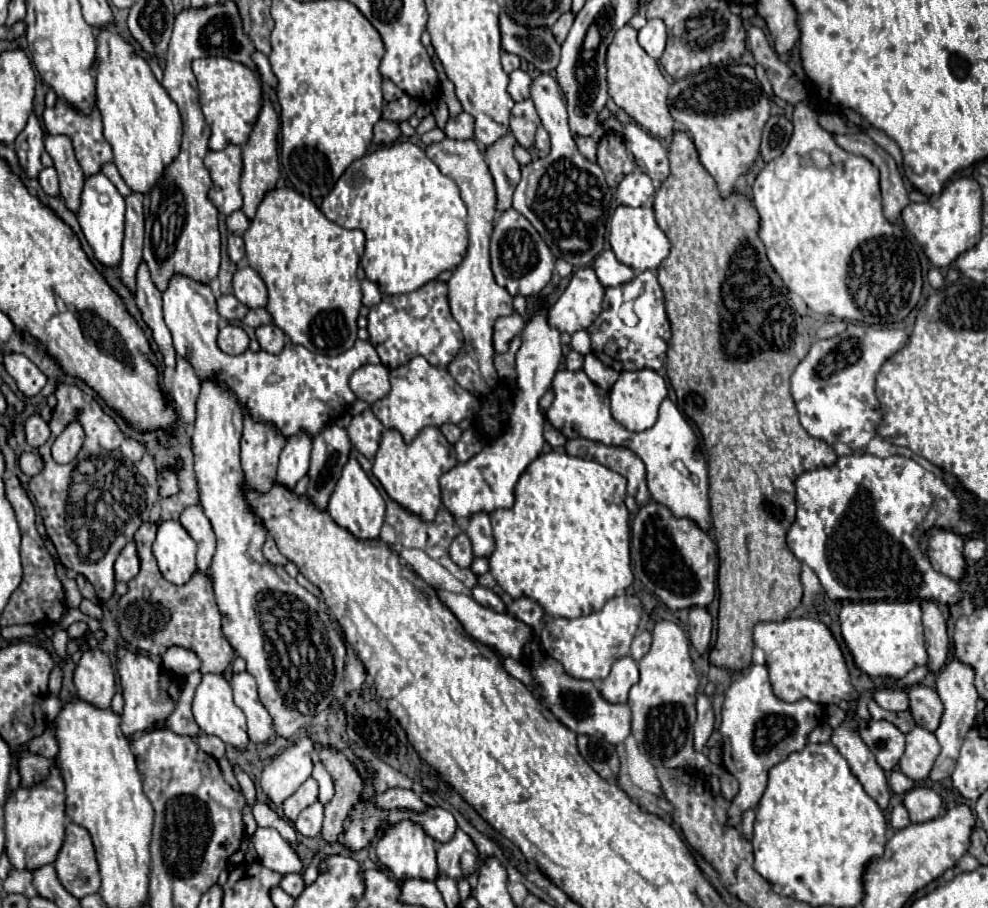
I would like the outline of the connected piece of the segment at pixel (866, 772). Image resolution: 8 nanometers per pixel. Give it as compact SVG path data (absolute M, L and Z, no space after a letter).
M847 715L847 721L839 725L831 737L831 743L839 749L839 753L847 759L851 771L861 781L865 791L877 801L881 809L887 809L889 805L889 783L885 779L883 769L877 765L873 753L859 741L859 733L853 731L857 723Z

